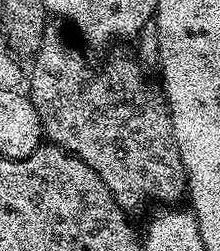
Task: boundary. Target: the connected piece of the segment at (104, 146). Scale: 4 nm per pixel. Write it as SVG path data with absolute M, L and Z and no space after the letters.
M48 33L31 60L32 80L27 90L34 109L38 109L47 142L63 151L72 152L86 165L90 165L90 169L94 169L94 173L106 181L106 189L110 189L118 205L129 213L135 213L151 199L160 203L156 205L179 204L176 202L185 198L188 178L184 175L182 157L178 153L168 100L164 98L161 88L157 84L155 87L132 59L116 59L106 64L97 75L91 75L80 56L81 48L77 47L64 35Z

